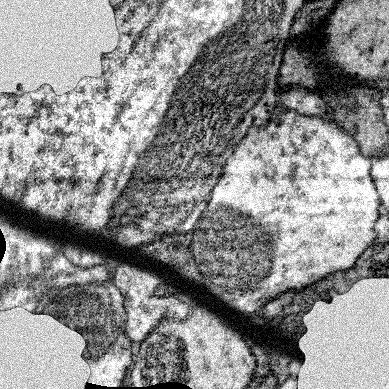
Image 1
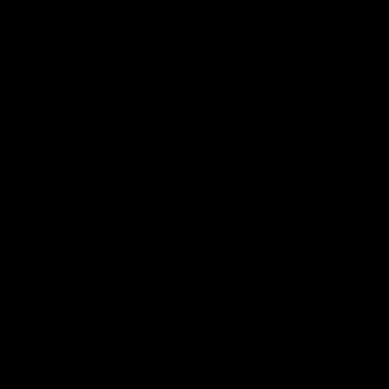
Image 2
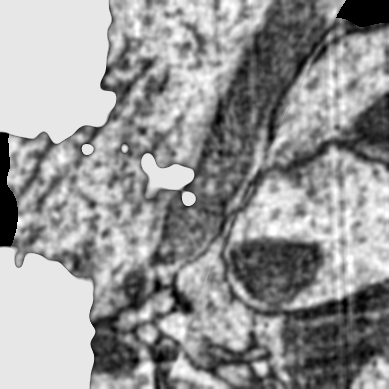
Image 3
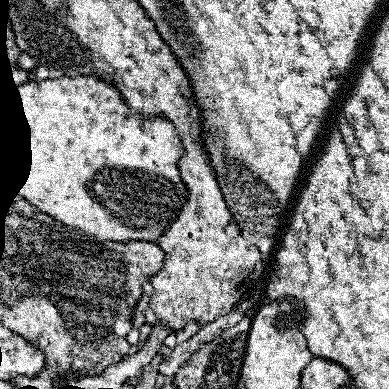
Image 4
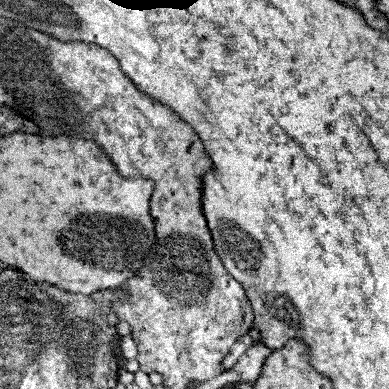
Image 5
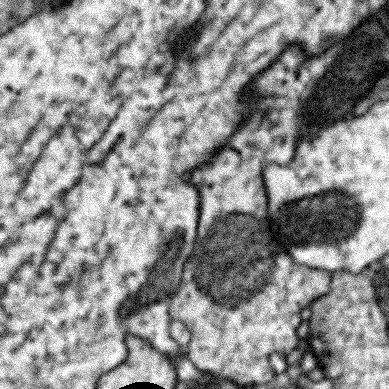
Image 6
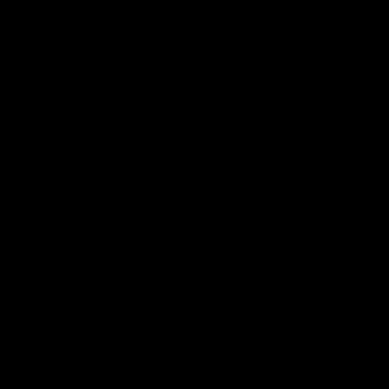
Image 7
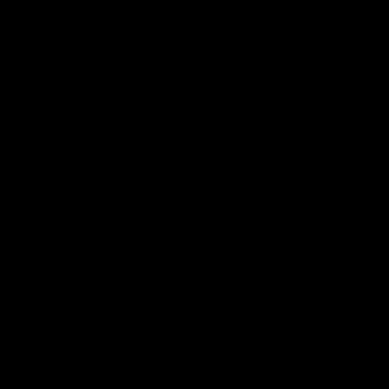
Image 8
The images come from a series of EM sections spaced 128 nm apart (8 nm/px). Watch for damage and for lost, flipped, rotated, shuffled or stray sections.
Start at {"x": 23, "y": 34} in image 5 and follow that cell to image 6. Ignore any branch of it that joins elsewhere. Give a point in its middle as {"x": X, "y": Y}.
{"x": 240, "y": 296}

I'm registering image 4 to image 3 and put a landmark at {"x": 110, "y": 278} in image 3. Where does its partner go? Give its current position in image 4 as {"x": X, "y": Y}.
{"x": 294, "y": 248}

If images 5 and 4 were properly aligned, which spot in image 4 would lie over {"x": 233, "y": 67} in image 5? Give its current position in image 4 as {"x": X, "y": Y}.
{"x": 269, "y": 32}

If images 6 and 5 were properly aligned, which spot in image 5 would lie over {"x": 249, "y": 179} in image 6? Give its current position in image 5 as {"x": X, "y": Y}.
{"x": 160, "y": 195}

